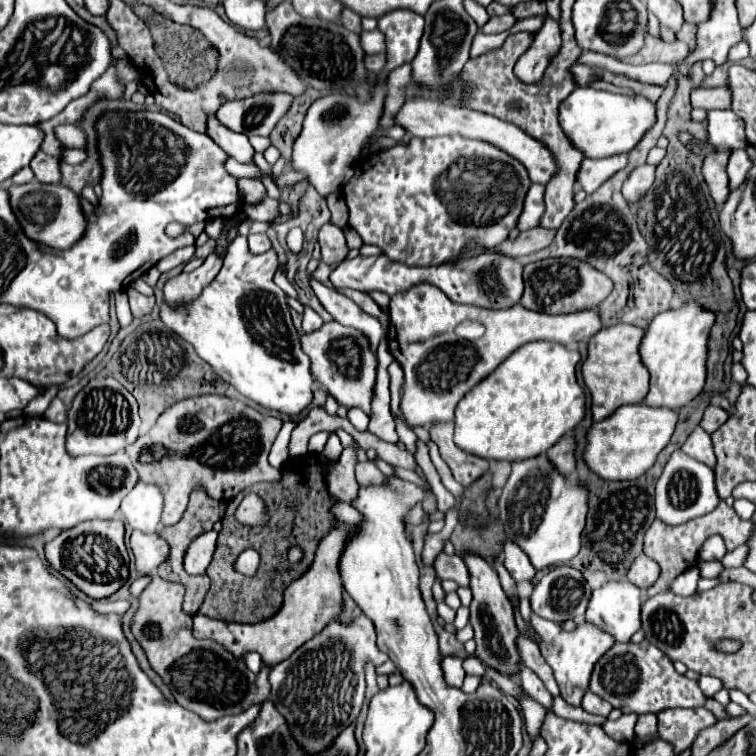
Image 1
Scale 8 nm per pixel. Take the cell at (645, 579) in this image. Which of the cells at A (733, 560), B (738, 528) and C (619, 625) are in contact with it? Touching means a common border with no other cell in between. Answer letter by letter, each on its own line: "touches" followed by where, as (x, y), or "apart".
A: apart
B: touches (657, 565)
C: touches (635, 585)

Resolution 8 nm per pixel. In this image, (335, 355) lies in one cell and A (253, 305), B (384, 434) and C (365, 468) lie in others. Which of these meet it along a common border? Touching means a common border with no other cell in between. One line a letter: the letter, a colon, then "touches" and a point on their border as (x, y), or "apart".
A: touches (309, 358)
B: touches (375, 382)
C: apart

